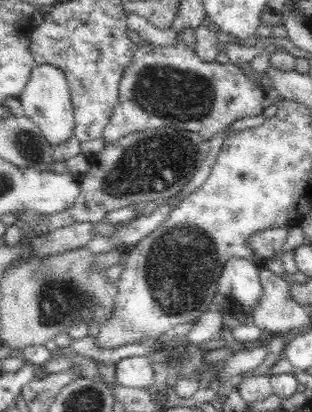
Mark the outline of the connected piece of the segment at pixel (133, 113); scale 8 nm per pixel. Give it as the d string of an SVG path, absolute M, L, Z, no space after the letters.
M179 39L173 46L160 46L150 42L138 47L133 54L132 62L124 69L119 80L118 92L118 100L101 134L101 139L106 145L131 132L165 126L198 132L210 140L216 132L220 132L236 120L261 114L265 109L266 98L263 88L256 81L252 81L240 65L222 64L218 61L212 64L204 62L197 57L194 48L188 48L179 42Z

